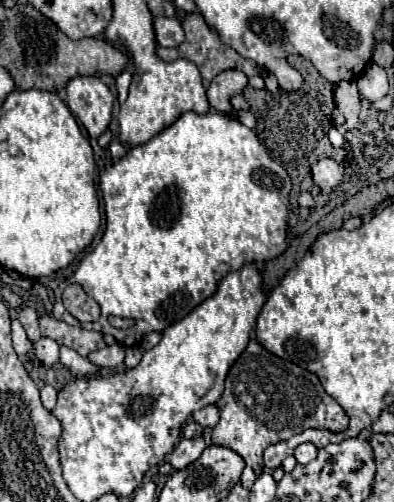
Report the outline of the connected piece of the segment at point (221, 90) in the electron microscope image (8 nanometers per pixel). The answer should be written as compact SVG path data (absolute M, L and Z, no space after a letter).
M227 69L227 71L221 71L213 81L211 85L207 87L207 99L209 99L209 105L215 107L217 111L221 113L227 113L227 115L233 115L233 107L229 103L231 95L235 93L241 93L243 89L247 87L247 75L239 69Z

